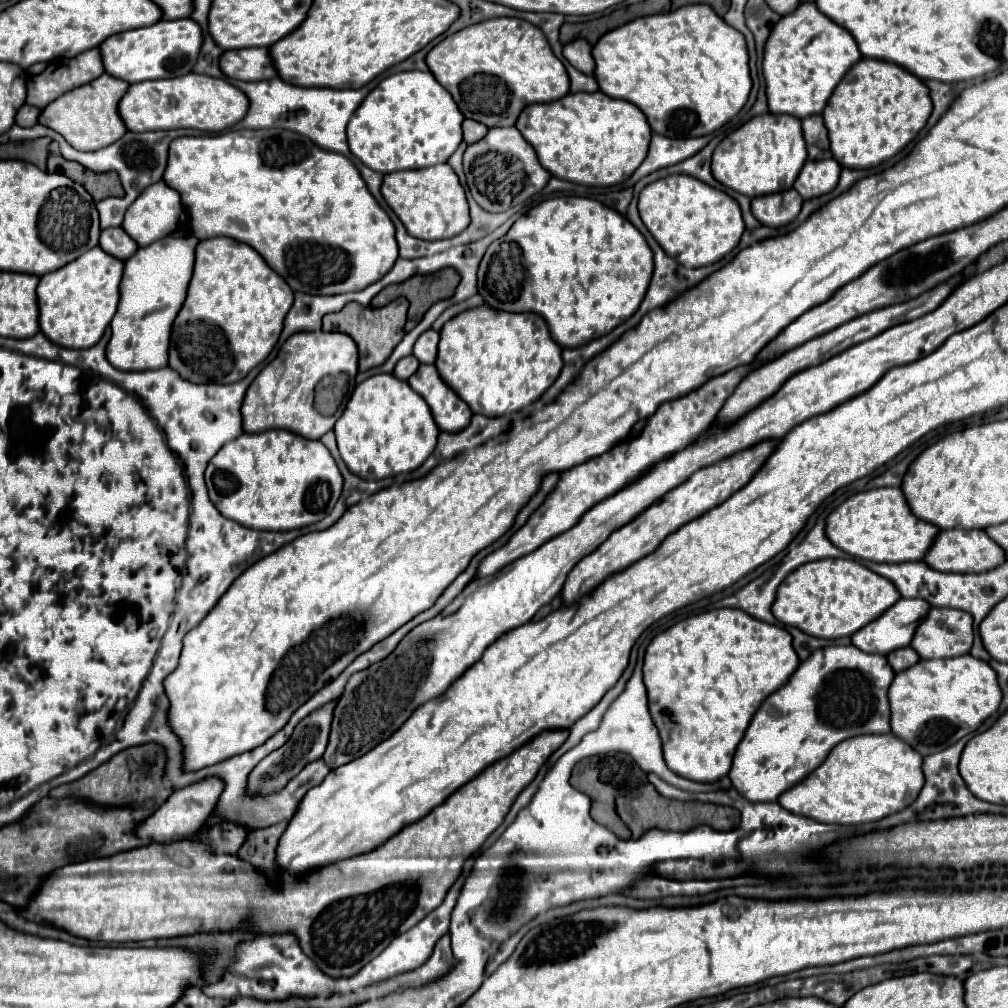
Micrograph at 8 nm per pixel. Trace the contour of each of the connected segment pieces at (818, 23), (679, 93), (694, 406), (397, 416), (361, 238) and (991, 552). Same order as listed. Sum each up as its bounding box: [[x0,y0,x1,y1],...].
[[763,4,861,120],[593,4,753,138],[475,366,751,578],[335,374,439,480],[163,128,399,294],[925,530,1007,572]]

